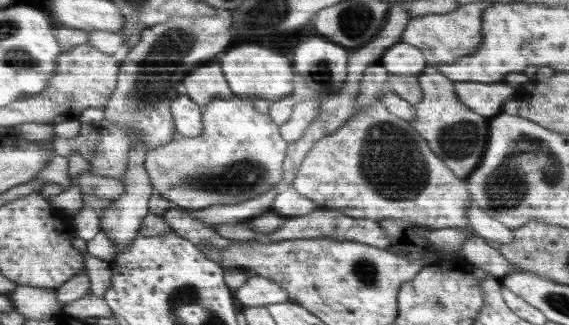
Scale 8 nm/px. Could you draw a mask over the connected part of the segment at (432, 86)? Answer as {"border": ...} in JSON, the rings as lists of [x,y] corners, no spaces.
{"border":[[[426,67],[417,77],[422,87],[422,100],[413,105],[416,118],[410,120],[412,127],[424,137],[429,148],[449,167],[454,175],[466,177],[480,164],[481,157],[485,153],[486,145],[489,143],[489,120],[482,117],[466,105],[462,105],[454,92],[454,82],[436,69]]]}

